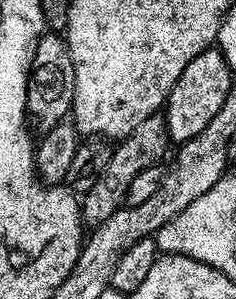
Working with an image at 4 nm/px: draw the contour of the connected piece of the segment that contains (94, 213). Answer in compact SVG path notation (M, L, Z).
M155 114L144 118L132 134L128 134L123 140L117 141L112 158L106 169L102 171L102 178L92 186L92 190L84 193L80 200L80 211L83 221L87 225L97 226L103 224L112 213L126 204L128 186L140 170L148 170L161 165L162 159L166 156L166 147L171 147L172 141L166 129L165 115Z

